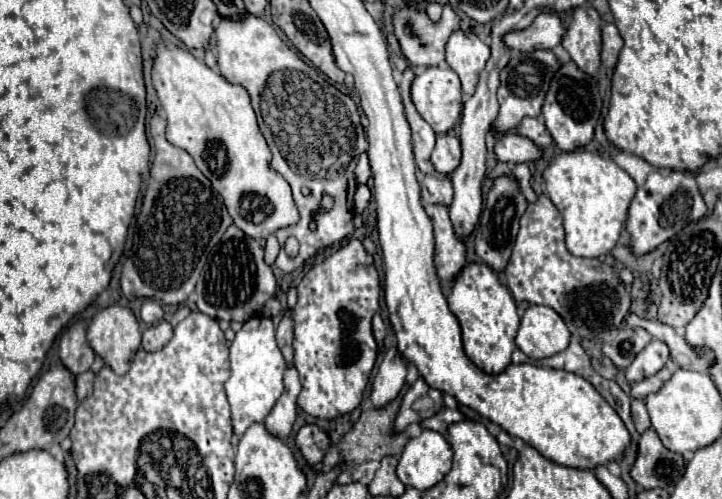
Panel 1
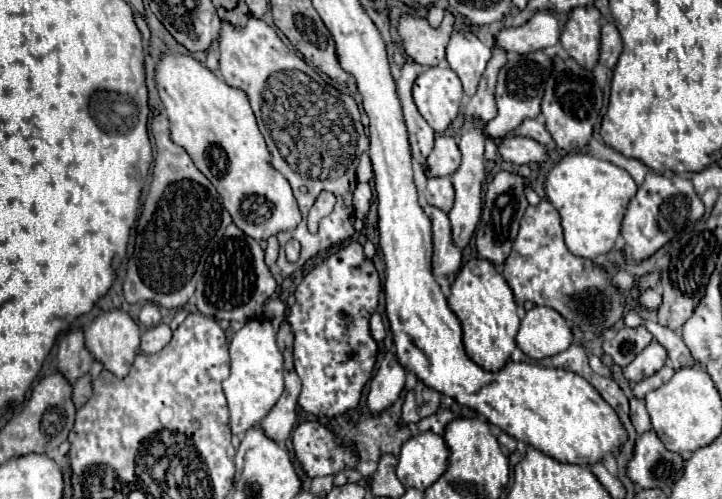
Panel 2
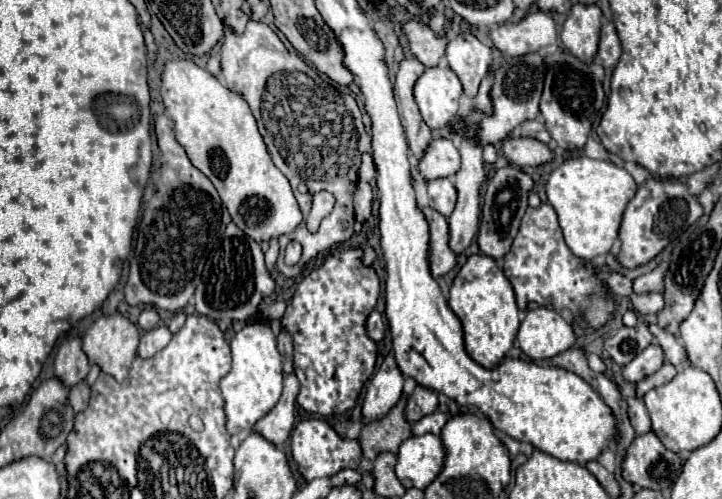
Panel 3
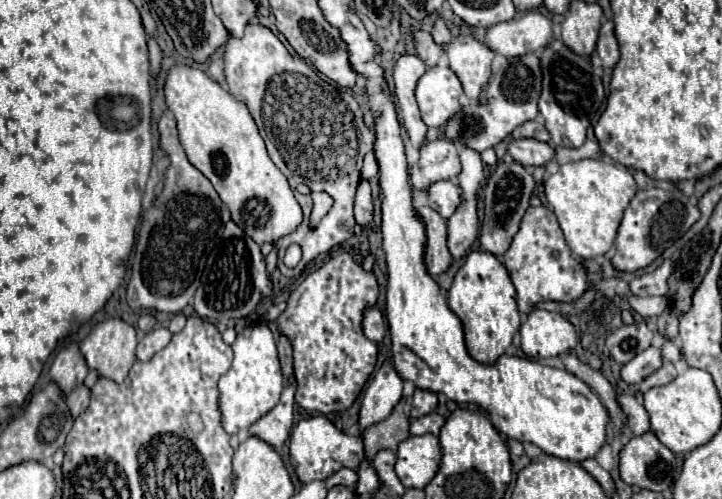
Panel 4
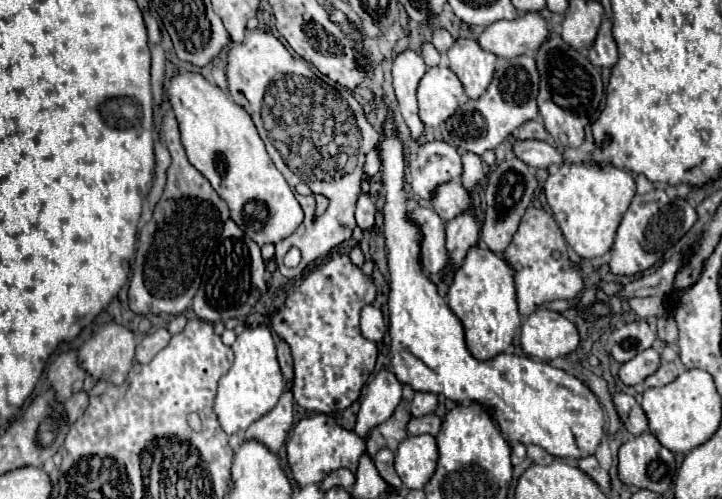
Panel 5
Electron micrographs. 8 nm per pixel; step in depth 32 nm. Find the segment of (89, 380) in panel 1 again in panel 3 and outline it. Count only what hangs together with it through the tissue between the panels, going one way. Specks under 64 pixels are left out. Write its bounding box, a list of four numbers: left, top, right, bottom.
[70,380,90,412]

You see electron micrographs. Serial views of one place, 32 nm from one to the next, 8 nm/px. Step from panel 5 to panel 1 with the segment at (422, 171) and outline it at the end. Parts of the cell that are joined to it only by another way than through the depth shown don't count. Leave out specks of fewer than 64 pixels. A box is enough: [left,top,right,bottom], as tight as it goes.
[432,134,460,174]

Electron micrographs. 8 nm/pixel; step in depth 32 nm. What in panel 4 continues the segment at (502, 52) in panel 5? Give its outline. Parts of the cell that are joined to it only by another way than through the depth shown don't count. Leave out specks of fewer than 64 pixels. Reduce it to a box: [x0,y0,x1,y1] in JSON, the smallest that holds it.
[484,10,554,58]

